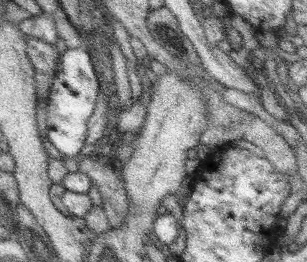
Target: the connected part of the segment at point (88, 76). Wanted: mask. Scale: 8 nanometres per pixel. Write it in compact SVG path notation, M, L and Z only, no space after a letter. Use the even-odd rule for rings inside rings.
M85 48L66 49L59 56L60 72L55 74L46 98L46 138L63 157L76 158L86 139L86 121L92 114L99 82Z

